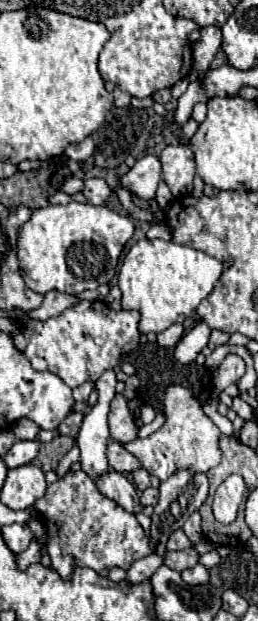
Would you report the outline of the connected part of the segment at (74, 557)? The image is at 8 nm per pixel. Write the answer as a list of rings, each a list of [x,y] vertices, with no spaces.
[[[68,471],[56,483],[48,485],[46,495],[34,505],[36,515],[46,527],[46,543],[32,539],[30,547],[24,553],[16,555],[18,569],[28,569],[32,563],[40,563],[42,551],[48,553],[54,571],[70,581],[76,567],[94,569],[98,575],[106,577],[114,567],[130,569],[130,565],[152,553],[148,537],[134,513],[128,513],[116,501],[104,497],[94,481],[82,471]]]

